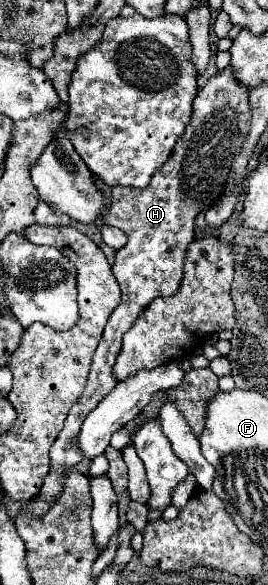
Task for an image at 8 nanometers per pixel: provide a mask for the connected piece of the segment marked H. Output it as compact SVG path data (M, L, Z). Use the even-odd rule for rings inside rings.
M230 65L226 69L222 69L220 73L216 73L198 91L198 95L194 99L192 119L190 119L184 135L178 139L178 143L176 143L172 155L168 157L168 161L156 171L156 175L152 175L152 183L148 187L144 187L144 189L138 189L138 187L112 187L112 203L110 203L108 211L104 213L104 223L114 225L114 227L122 229L128 235L128 243L116 253L116 261L114 261L114 267L112 267L112 273L114 273L114 277L116 277L116 281L120 283L120 289L122 289L122 301L112 311L112 315L110 315L110 319L106 323L104 335L102 335L102 339L98 343L98 349L94 353L94 359L92 359L92 365L90 365L90 375L88 375L88 387L84 389L84 393L78 399L78 403L74 403L74 407L70 409L68 419L64 423L64 429L60 431L56 443L52 445L52 451L50 451L52 469L50 469L50 473L48 473L48 477L46 477L46 481L42 485L42 491L38 493L38 497L34 497L32 501L24 503L20 513L42 517L56 503L56 499L60 497L60 493L64 489L66 473L74 465L78 465L80 459L82 459L82 455L76 451L76 435L80 431L80 423L100 403L100 399L106 397L116 385L116 379L112 379L110 367L114 365L116 353L122 347L122 335L132 327L132 323L138 317L138 313L152 299L174 295L174 291L180 289L182 265L184 265L184 259L186 259L186 251L188 251L188 245L194 241L194 219L196 219L196 215L208 211L208 207L212 207L212 203L218 203L220 197L224 195L226 185L230 183L230 177L232 177L232 159L234 159L236 151L240 151L240 145L244 145L244 135L248 135L248 119L252 119L252 109L248 107L248 95L250 95L250 87L244 87L234 77L234 71L232 71Z

